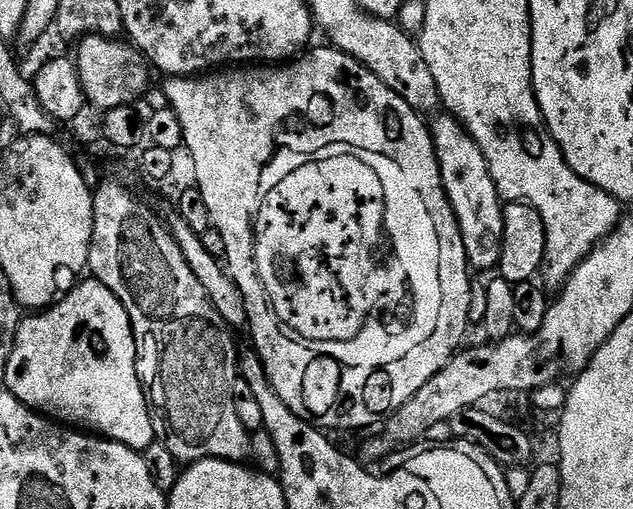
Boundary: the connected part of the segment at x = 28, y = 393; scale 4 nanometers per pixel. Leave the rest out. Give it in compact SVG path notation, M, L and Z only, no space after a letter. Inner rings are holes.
M87 278L77 286L73 292L68 292L59 297L51 306L43 309L39 314L21 321L16 329L12 353L6 366L6 374L2 378L2 384L8 387L8 392L13 397L15 403L24 405L25 408L31 408L45 417L57 416L60 420L65 420L65 425L79 426L84 430L91 430L99 434L105 441L115 442L121 449L133 448L134 451L140 452L143 448L148 448L157 439L155 428L150 426L150 400L146 395L146 388L140 385L140 376L136 373L136 347L138 341L133 336L132 319L129 318L128 312L122 306L122 302L115 296L112 291L95 278Z

